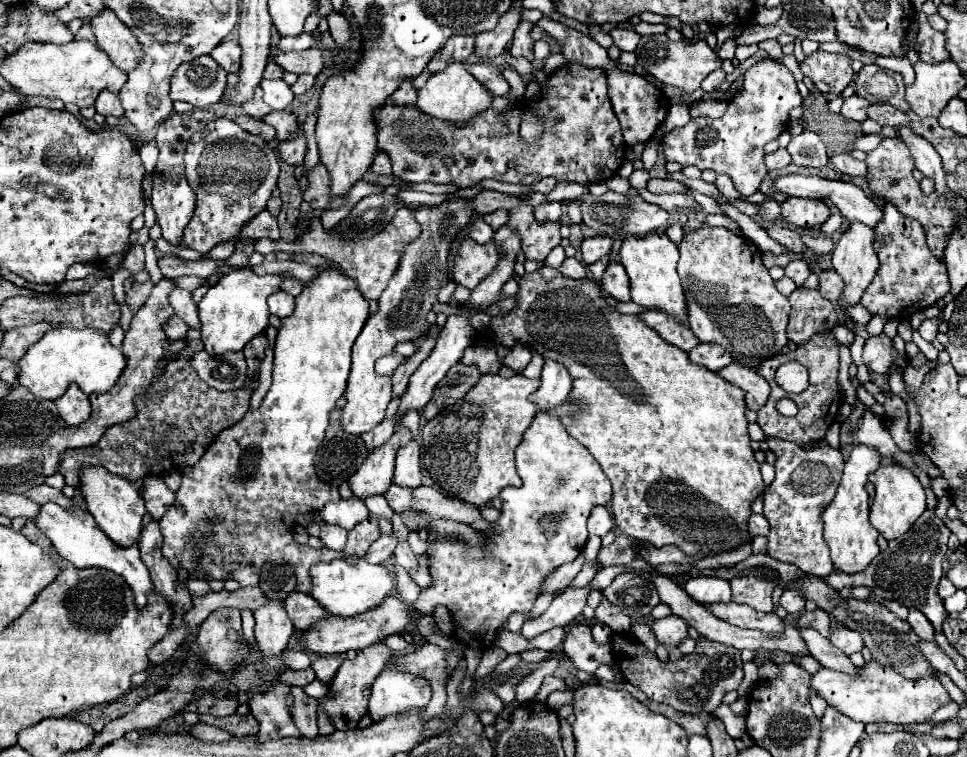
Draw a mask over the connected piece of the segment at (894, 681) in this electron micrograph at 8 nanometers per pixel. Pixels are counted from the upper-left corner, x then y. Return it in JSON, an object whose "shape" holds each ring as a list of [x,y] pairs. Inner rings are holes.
{"shape":[[[875,660],[861,666],[861,676],[849,676],[843,672],[819,668],[811,676],[811,690],[825,698],[831,708],[837,708],[843,716],[857,722],[893,722],[893,724],[915,724],[927,720],[937,708],[951,702],[947,690],[937,678],[907,680],[893,668],[883,668]]]}

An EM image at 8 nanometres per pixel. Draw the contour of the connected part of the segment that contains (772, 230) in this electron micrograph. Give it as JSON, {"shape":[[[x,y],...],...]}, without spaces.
{"shape":[[[773,224],[767,228],[767,234],[777,240],[781,246],[785,246],[787,250],[795,252],[795,254],[805,254],[807,252],[807,246],[801,242],[801,234],[795,232],[795,230],[789,230],[789,228],[783,228],[779,224]]]}

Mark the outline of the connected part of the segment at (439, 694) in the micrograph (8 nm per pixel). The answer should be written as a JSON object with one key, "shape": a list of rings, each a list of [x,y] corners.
{"shape":[[[425,644],[419,650],[397,658],[397,668],[401,668],[401,672],[423,676],[433,684],[433,698],[429,702],[429,712],[423,714],[421,722],[429,722],[433,718],[439,718],[445,710],[445,702],[447,702],[447,694],[445,694],[447,662],[445,662],[445,656],[447,656],[447,650],[433,646],[433,644]]]}

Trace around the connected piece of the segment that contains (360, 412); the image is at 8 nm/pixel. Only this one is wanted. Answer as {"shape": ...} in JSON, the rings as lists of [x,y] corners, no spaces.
{"shape":[[[451,198],[441,206],[433,208],[421,208],[413,210],[415,218],[421,224],[421,236],[413,242],[409,242],[401,254],[401,264],[393,278],[389,280],[389,286],[379,298],[379,310],[373,314],[367,324],[363,326],[359,338],[353,344],[353,364],[351,364],[351,376],[345,390],[345,406],[341,410],[341,428],[347,434],[361,436],[365,432],[371,432],[383,418],[385,408],[391,400],[391,378],[379,376],[375,372],[375,360],[391,354],[395,344],[401,340],[415,340],[417,336],[425,334],[429,330],[429,324],[425,322],[425,314],[433,308],[437,302],[439,288],[447,284],[447,256],[451,242],[455,236],[471,222],[475,216],[469,202],[465,198]]]}

